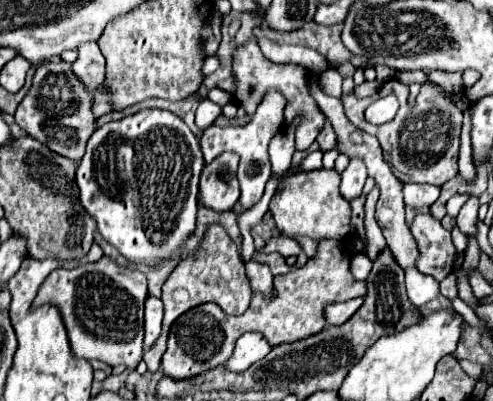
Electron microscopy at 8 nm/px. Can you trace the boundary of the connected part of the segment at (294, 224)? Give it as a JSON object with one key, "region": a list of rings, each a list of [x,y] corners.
{"region":[[[312,170],[298,172],[280,182],[270,202],[270,212],[276,216],[276,230],[282,236],[306,236],[312,240],[336,238],[344,240],[350,234],[350,202],[340,194],[340,174],[336,170]]]}

